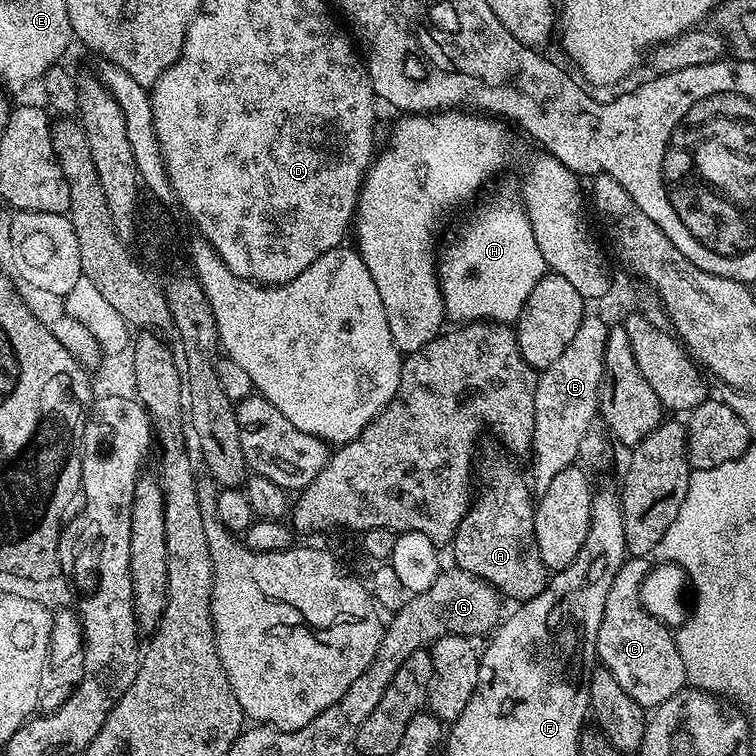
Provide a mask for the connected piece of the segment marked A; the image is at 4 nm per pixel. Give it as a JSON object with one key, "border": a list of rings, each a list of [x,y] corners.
{"border":[[[499,451],[488,455],[481,466],[479,463],[478,495],[456,531],[450,551],[456,559],[455,567],[485,580],[501,597],[523,602],[548,587],[550,569],[542,562],[542,554],[538,554],[538,538],[534,534],[536,510],[529,481],[520,477],[520,468],[512,461],[515,459],[507,451]]]}

